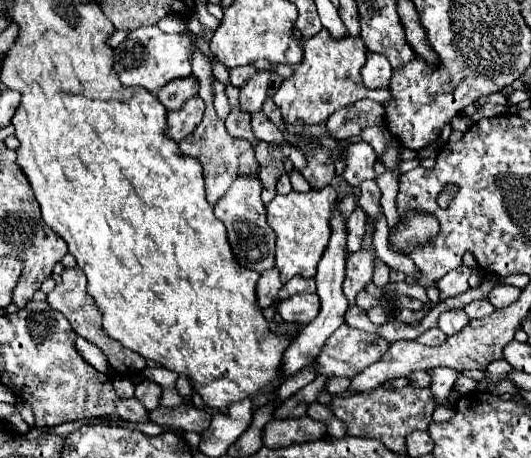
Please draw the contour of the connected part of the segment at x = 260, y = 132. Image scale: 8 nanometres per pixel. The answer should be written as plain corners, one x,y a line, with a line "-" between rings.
260,113
260,115
262,115
260,121
256,121
256,115
252,115
252,131
254,131
256,139
268,141
268,143
275,143
276,145
280,145
280,143
291,145
284,141
283,134
274,127
274,123
268,121
268,117
264,113

